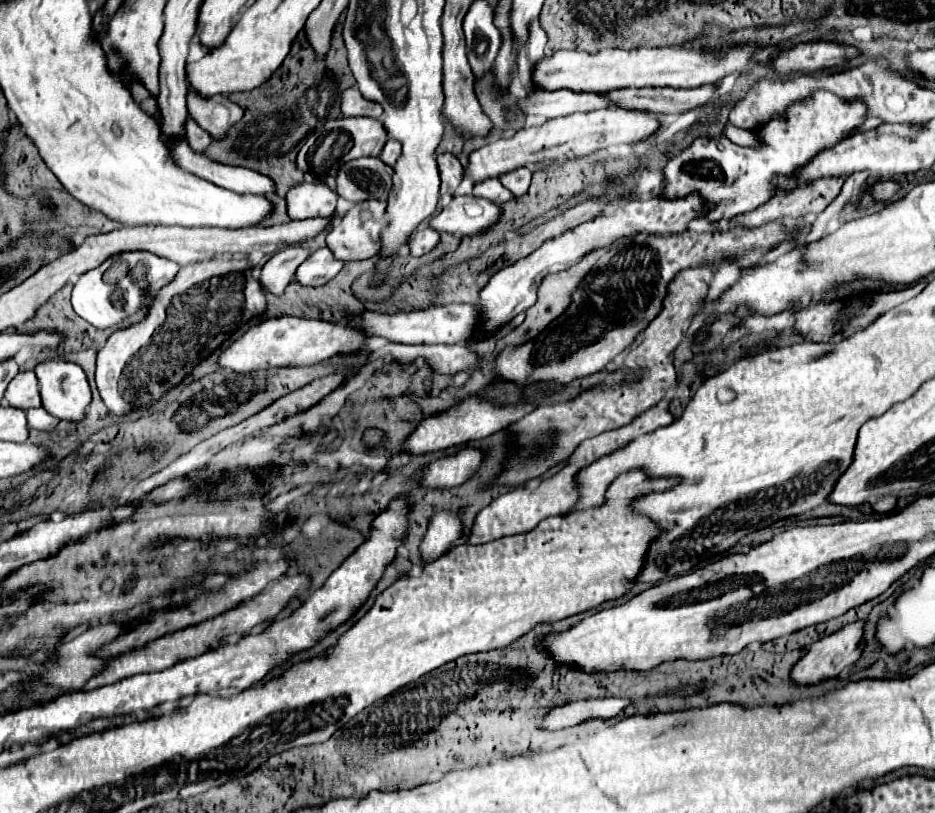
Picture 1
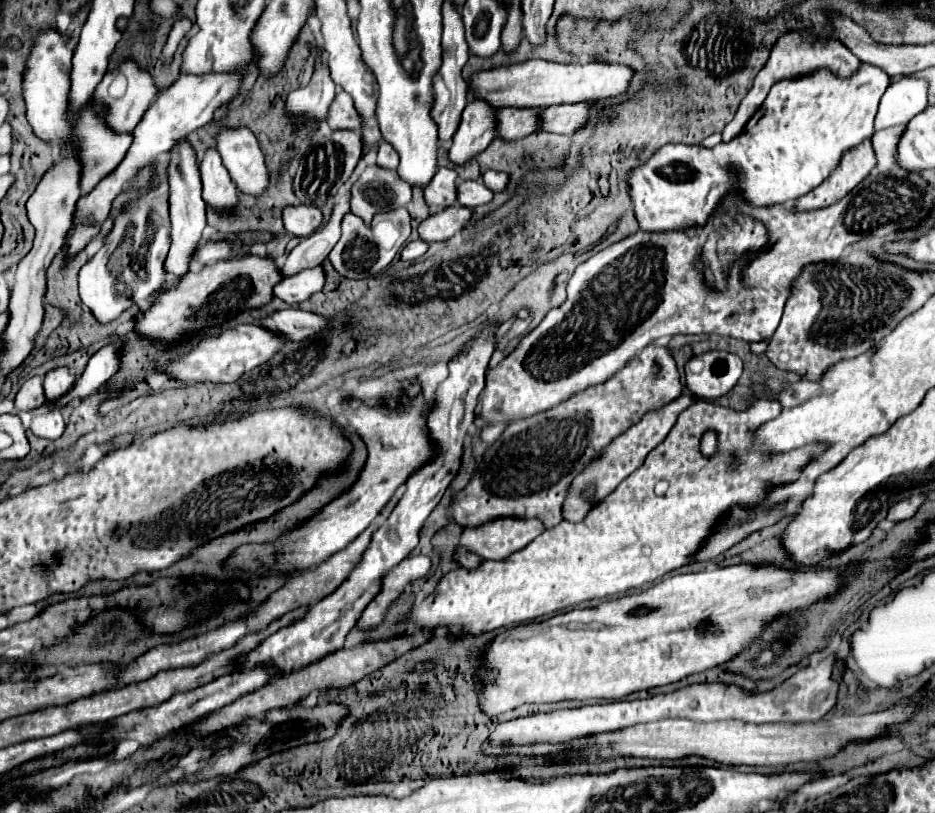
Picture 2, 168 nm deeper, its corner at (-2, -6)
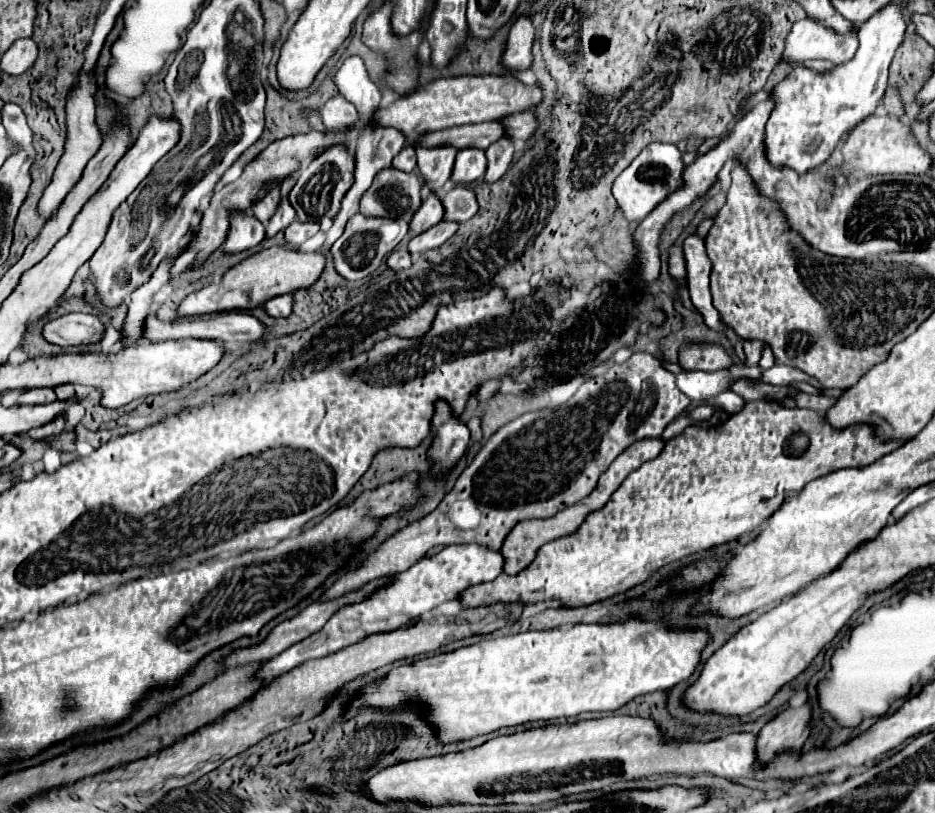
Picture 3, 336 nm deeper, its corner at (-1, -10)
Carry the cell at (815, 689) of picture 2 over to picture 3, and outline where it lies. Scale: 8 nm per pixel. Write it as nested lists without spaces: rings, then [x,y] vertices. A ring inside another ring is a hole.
[[[806,702],[800,708],[786,708],[778,712],[758,734],[760,762],[772,760],[778,752],[792,748],[800,750],[812,730],[812,708]]]

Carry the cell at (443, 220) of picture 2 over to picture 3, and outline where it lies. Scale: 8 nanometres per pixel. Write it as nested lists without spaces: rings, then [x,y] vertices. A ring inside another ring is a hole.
[[[438,222],[438,226],[432,226],[430,230],[414,236],[410,242],[408,242],[408,250],[410,254],[422,254],[426,250],[432,250],[436,246],[442,246],[454,232],[458,230],[458,222]]]

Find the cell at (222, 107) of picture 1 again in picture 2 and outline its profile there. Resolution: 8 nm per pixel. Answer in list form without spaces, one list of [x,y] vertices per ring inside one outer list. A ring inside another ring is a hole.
[[[247,128],[221,130],[217,150],[239,192],[261,198],[269,188],[269,170],[257,138]]]

